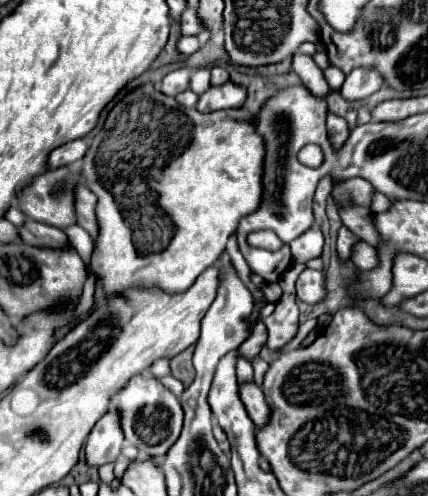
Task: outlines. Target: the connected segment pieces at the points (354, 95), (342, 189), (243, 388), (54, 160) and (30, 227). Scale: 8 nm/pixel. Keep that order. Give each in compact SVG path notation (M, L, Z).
M359 67L357 71L351 71L351 75L347 75L341 87L341 95L347 101L357 101L373 95L381 87L383 87L383 79L379 79L377 71L367 71Z
M355 177L345 181L343 185L333 187L335 189L335 197L337 201L351 201L351 205L361 205L361 207L369 207L371 205L371 195L373 195L373 187L369 181Z
M253 381L249 383L241 383L239 385L239 397L251 417L251 421L261 427L263 423L267 423L267 403L263 399L263 391L259 389L259 385L255 385Z
M77 139L77 141L71 141L67 145L61 145L57 149L53 149L49 153L49 159L47 159L47 167L49 169L55 169L55 167L65 167L77 159L81 159L87 151L87 141L85 139Z
M27 219L19 227L19 237L23 243L27 243L31 247L63 247L63 243L69 245L69 241L61 229L33 221L33 219Z

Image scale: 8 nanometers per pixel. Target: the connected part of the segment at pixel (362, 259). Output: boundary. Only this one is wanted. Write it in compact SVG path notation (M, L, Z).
M357 241L355 247L351 249L351 261L357 269L361 271L367 271L367 269L373 269L377 265L377 253L375 253L375 247L371 247L369 243L365 241Z

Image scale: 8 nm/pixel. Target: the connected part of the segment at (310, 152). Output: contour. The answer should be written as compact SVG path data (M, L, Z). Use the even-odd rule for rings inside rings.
M307 145L303 151L299 151L299 161L307 167L319 167L323 163L323 153L319 145Z

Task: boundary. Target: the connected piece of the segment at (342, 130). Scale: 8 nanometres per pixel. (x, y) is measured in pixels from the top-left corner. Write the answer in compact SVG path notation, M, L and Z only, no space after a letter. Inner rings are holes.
M327 111L327 129L329 129L329 137L331 137L331 143L335 149L339 149L347 135L349 135L349 127L347 127L347 121L339 115L333 115L331 111Z

